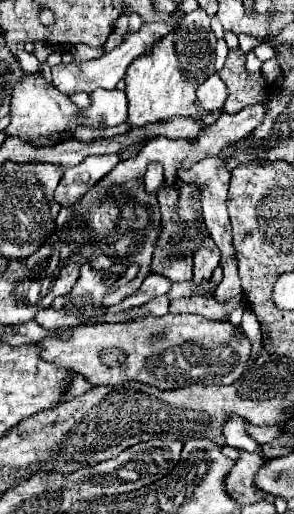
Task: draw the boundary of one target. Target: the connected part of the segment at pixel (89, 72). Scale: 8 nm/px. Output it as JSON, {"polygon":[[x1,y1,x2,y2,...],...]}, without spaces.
{"polygon":[[143,23,143,27,139,29,139,33,135,35,129,35,119,47,115,47,111,53,105,53,103,57,99,59,91,59,91,61,83,61,83,63,69,63,69,65,55,65,51,67,51,75,53,75,53,85,63,91,65,95,73,95,73,93,79,93,79,91,85,91,85,93,93,93,97,87,103,87,103,89,115,89,115,85,119,83,119,79,123,79,129,63,147,53,153,45,153,41,157,41,159,37,163,37,165,33,171,31,171,25,167,23]]}

